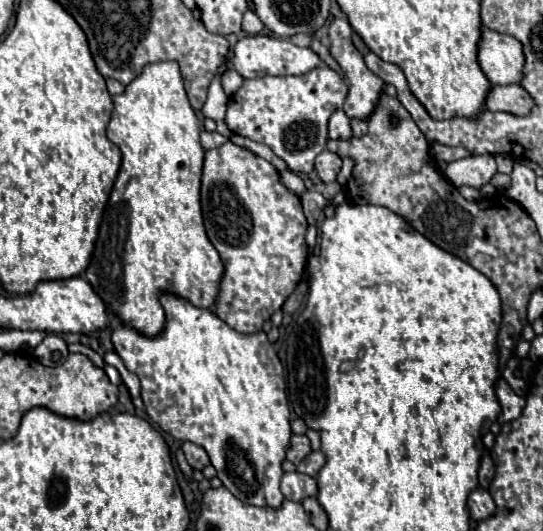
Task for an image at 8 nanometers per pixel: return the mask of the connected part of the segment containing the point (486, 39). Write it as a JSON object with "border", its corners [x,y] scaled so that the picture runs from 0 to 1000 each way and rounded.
{"border":[[[890,51],[882,81],[882,122],[904,160],[941,160],[963,153],[963,85],[941,66],[923,66]]]}

